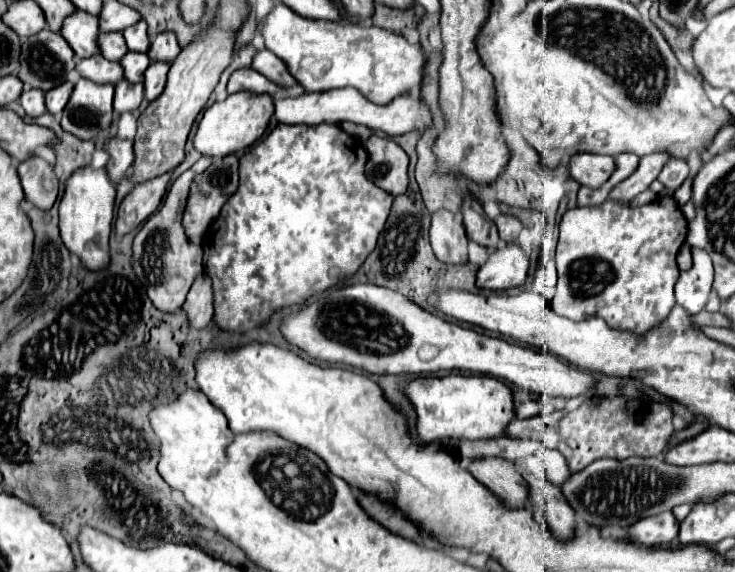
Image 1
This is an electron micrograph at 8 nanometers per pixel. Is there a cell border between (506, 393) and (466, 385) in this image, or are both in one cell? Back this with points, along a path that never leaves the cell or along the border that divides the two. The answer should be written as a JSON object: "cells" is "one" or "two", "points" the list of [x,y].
{"cells":"one","points":[[494,403]]}

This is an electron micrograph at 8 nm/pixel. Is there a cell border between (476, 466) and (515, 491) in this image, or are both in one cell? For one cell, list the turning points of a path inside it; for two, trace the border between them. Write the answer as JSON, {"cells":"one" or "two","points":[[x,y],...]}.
{"cells":"one","points":[[496,479]]}

